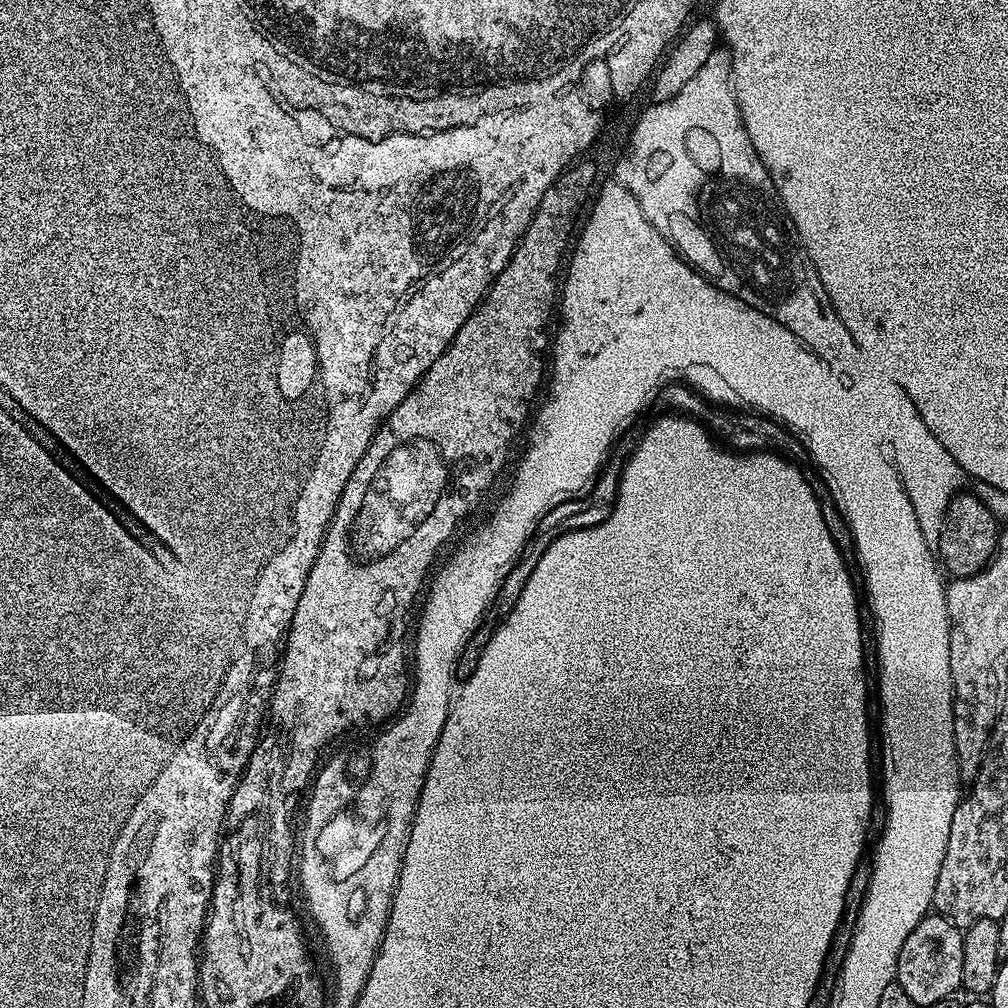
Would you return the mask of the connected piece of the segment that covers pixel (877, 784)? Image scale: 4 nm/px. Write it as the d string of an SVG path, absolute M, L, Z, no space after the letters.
M822 482L822 490L811 493L824 520L824 532L844 564L844 576L848 576L848 588L852 588L852 605L856 607L856 632L860 632L860 676L864 676L864 736L868 743L868 820L864 820L864 832L870 838L888 833L890 810L894 802L888 801L888 708L886 690L882 686L886 673L882 671L882 642L880 641L880 616L876 616L876 604L872 604L872 588L868 585L868 568L864 568L864 556L860 556L859 540L852 519L843 512L832 485Z

